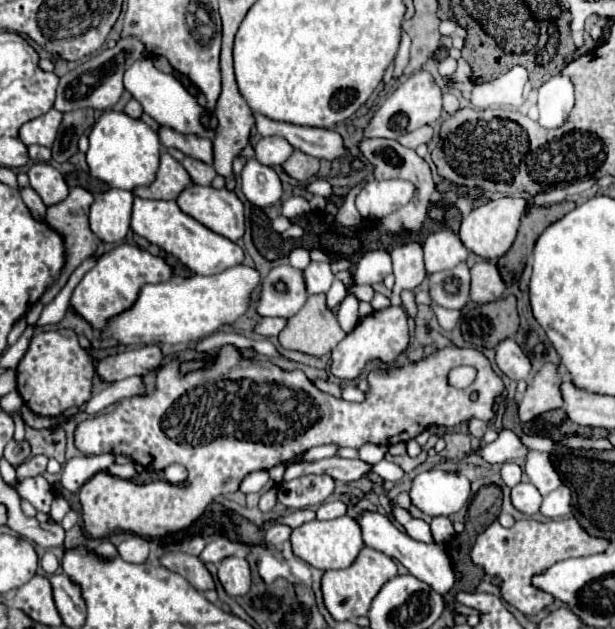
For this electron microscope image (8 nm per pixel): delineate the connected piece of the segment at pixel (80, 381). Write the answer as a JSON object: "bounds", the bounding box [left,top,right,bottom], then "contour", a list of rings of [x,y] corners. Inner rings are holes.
{"bounds":[16,330,94,416],"contour":[[[50,330],[36,332],[30,340],[30,346],[16,368],[18,392],[24,398],[26,406],[38,416],[54,416],[70,408],[70,400],[88,400],[90,388],[84,386],[84,378],[92,378],[92,370],[86,370],[82,364],[94,362],[92,356],[80,348],[78,336],[72,330]]]}

